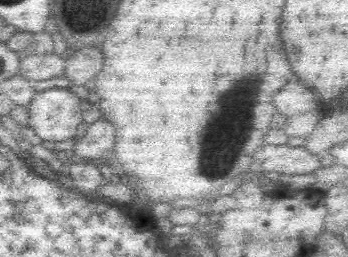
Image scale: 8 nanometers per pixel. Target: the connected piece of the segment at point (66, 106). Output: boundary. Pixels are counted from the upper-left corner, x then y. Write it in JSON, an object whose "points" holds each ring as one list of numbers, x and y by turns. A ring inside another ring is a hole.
{"points":[[53,89,39,92,24,111,21,120,31,127,41,140,47,142,74,140,78,127,83,122,82,107,80,106,82,97,83,93,75,89]]}

